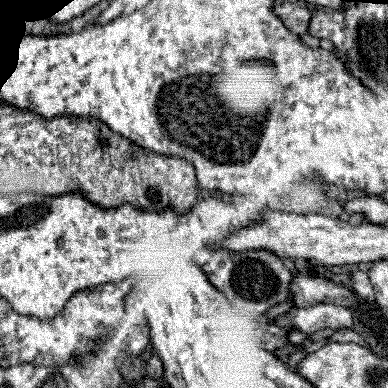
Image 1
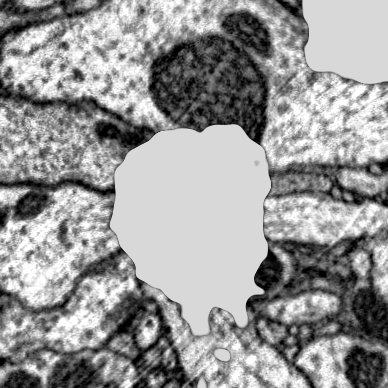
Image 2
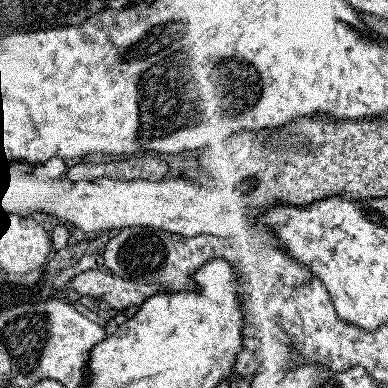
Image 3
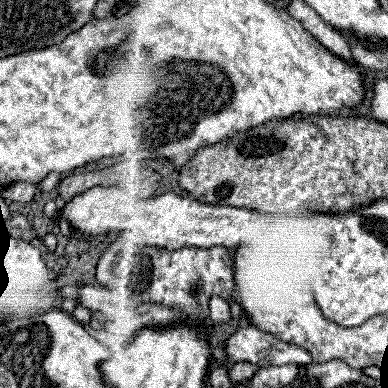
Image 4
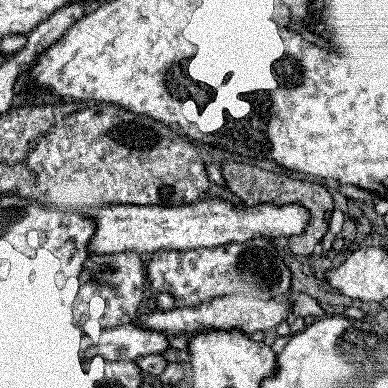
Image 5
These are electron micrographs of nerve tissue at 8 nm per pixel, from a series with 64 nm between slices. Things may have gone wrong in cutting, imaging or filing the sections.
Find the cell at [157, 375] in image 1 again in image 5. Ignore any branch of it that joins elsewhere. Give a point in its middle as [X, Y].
[174, 374]

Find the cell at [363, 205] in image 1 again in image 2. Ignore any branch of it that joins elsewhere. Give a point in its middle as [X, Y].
[360, 181]

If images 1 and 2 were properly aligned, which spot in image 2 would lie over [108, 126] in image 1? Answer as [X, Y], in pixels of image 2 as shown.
[105, 109]

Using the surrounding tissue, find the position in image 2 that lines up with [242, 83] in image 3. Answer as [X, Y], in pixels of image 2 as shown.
[173, 80]

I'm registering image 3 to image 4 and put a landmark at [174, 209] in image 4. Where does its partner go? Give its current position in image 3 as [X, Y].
[187, 198]

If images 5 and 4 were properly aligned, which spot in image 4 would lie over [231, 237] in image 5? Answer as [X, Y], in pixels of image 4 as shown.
[156, 240]

